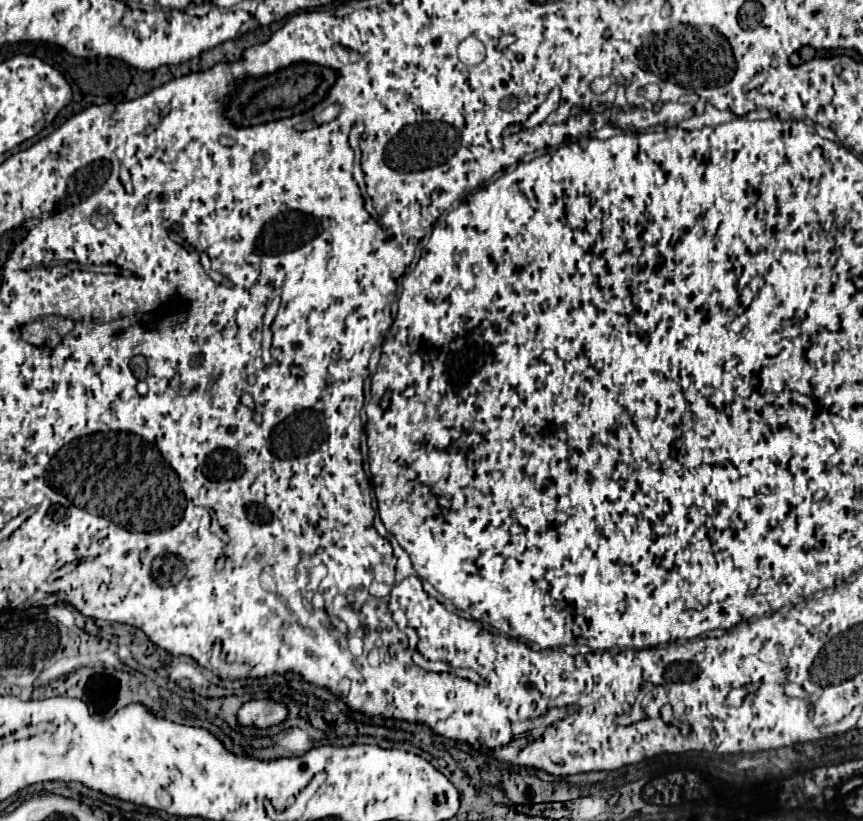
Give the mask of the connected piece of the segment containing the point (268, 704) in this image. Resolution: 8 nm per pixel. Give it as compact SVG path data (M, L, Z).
M252 699L242 705L238 711L238 723L240 725L254 725L254 727L272 727L286 719L288 707L278 701L270 699Z

